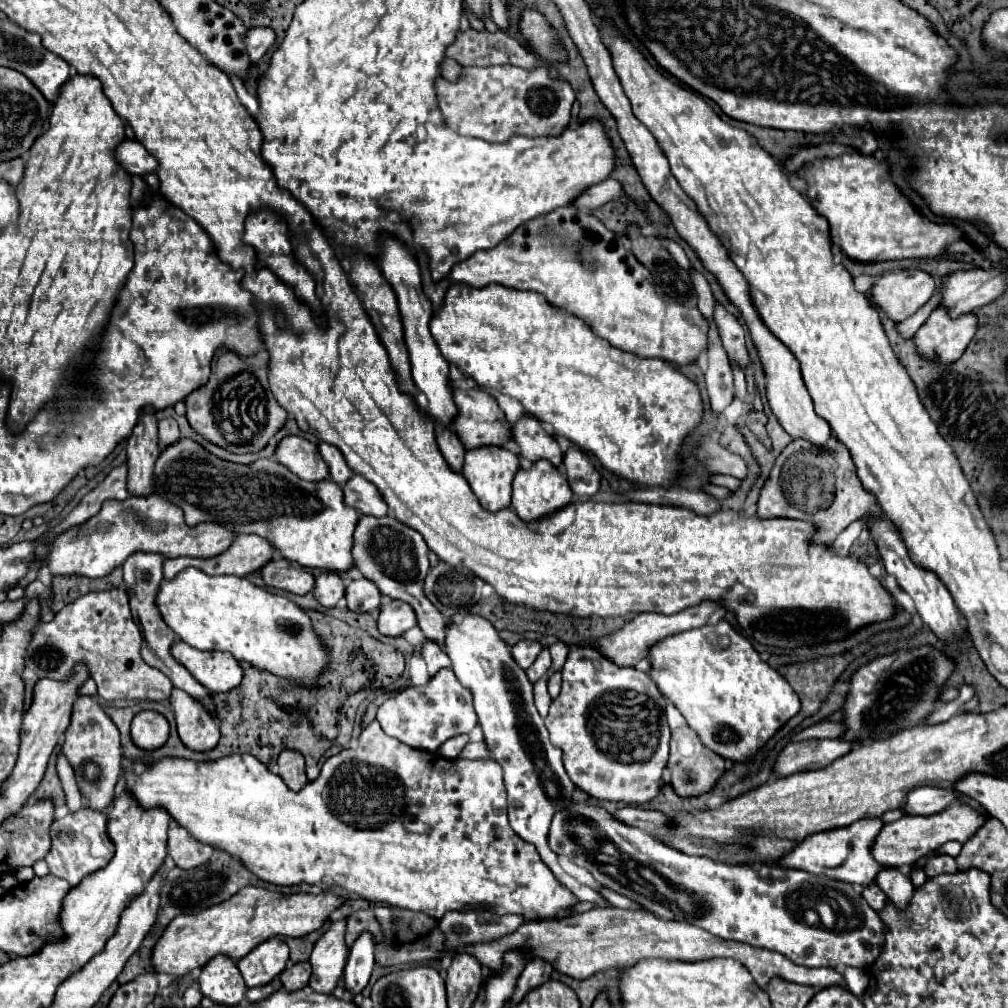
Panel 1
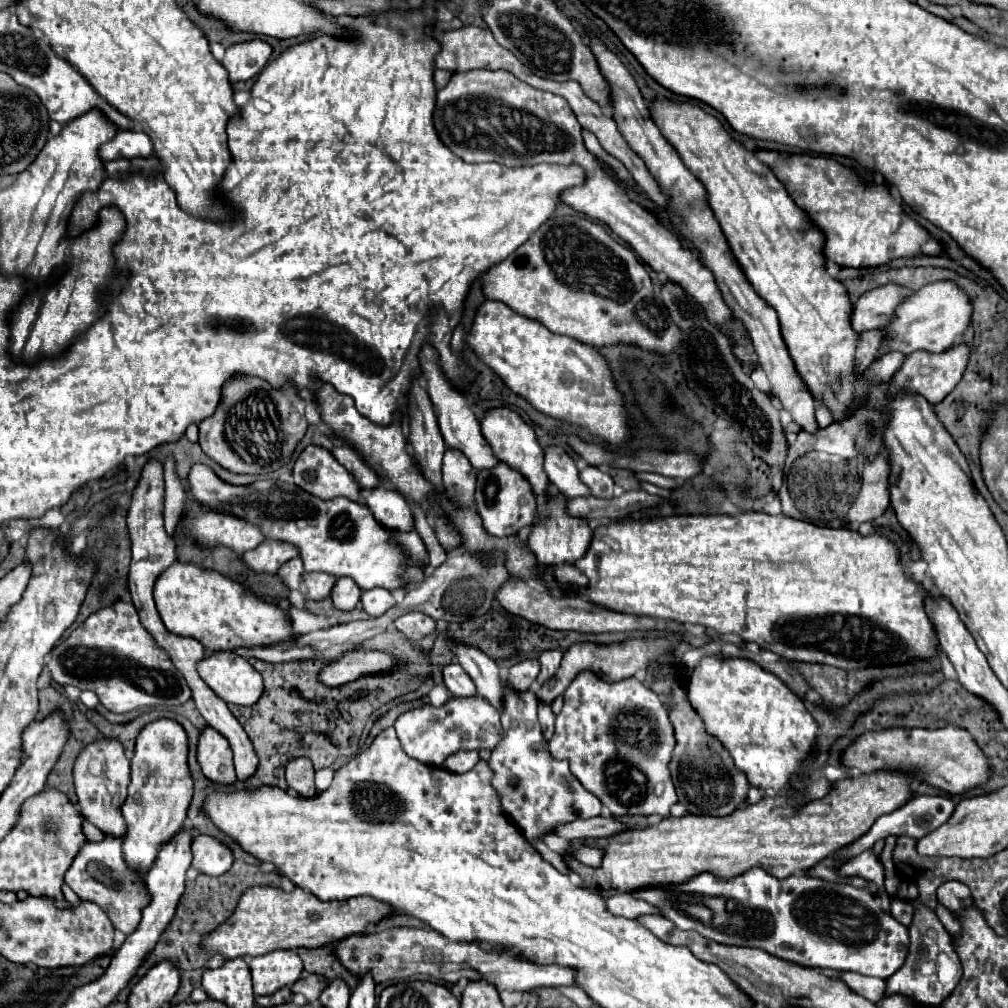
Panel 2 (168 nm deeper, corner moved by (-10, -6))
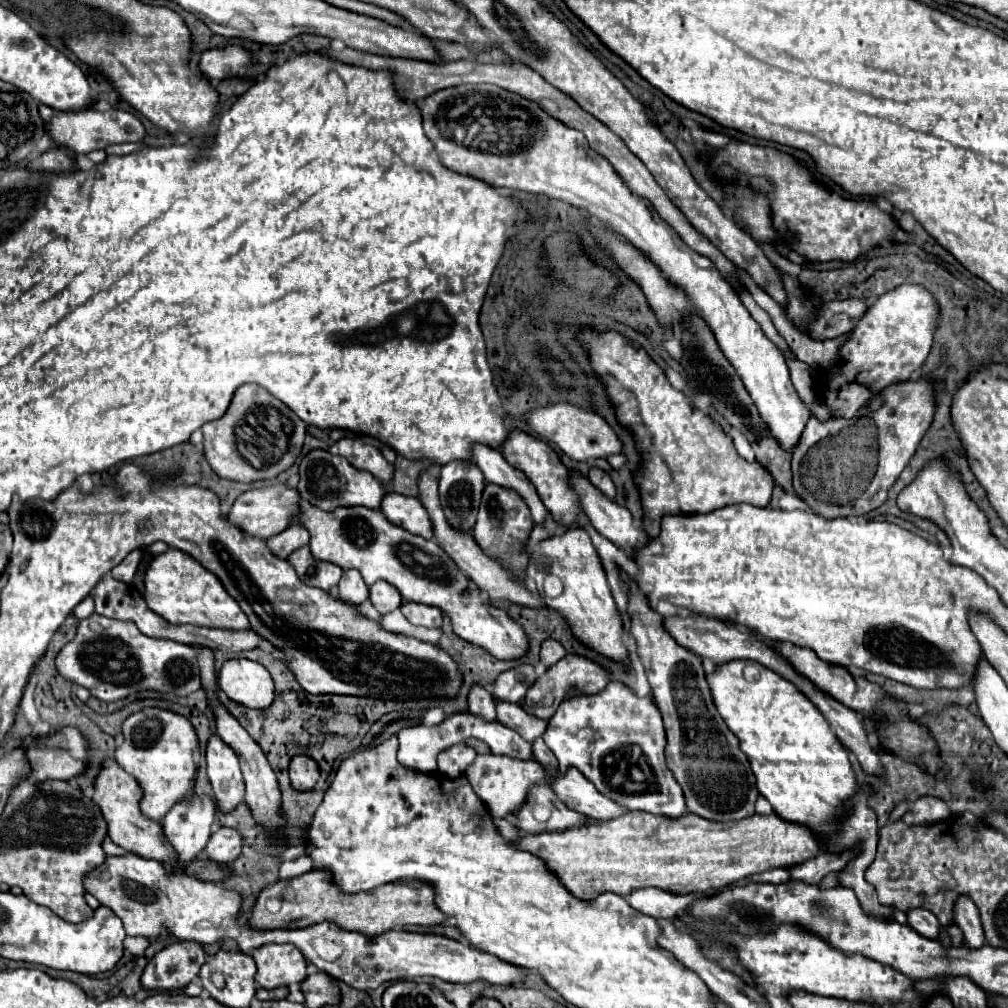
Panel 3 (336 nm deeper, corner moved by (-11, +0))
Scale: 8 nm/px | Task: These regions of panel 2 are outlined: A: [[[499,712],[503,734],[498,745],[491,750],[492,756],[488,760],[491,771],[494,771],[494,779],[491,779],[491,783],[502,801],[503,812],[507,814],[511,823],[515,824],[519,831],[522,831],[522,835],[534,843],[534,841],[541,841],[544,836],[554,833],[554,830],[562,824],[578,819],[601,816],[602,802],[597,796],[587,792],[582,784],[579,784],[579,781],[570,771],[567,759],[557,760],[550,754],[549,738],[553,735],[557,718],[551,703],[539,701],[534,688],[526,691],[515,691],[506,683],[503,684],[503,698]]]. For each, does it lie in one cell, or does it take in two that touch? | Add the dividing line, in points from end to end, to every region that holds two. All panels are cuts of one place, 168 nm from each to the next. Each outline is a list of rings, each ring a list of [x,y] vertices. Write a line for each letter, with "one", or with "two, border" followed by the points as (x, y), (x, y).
A: two, border (538, 700), (536, 708), (539, 726), (543, 735), (548, 739)

